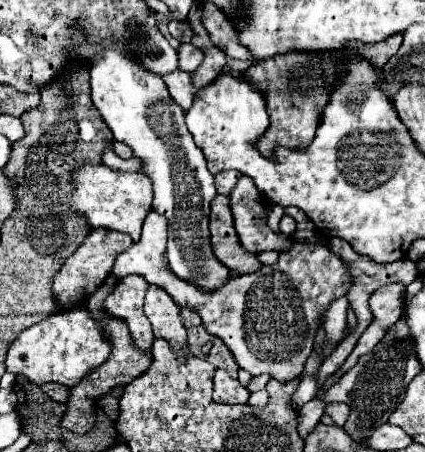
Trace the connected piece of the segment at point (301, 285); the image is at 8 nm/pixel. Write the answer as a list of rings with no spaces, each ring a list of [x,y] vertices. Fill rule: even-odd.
[[[153,210],[145,218],[141,240],[117,256],[111,274],[117,278],[141,274],[149,284],[163,288],[179,306],[195,310],[207,332],[227,342],[237,364],[253,376],[269,374],[279,382],[289,382],[301,376],[305,360],[313,348],[315,332],[321,326],[321,310],[325,310],[335,296],[343,296],[345,286],[349,286],[345,264],[323,240],[293,242],[289,250],[279,254],[277,264],[261,266],[257,272],[231,278],[219,290],[203,290],[167,270],[165,244],[167,218]]]

